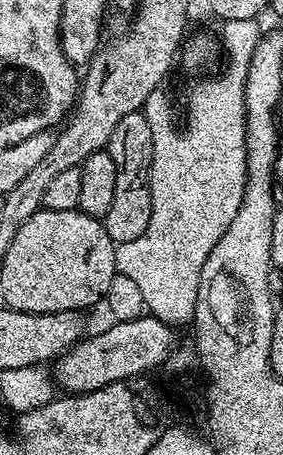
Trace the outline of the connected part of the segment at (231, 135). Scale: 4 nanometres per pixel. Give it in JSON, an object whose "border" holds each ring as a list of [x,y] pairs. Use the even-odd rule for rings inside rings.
{"border":[[[235,19],[226,21],[220,26],[221,37],[219,45],[223,50],[223,61],[225,57],[225,70],[217,73],[214,77],[205,77],[202,81],[197,81],[189,89],[189,94],[185,97],[185,122],[181,129],[177,126],[177,121],[173,118],[173,101],[165,94],[164,88],[151,91],[147,95],[147,103],[143,110],[147,124],[151,127],[151,139],[153,140],[153,158],[151,159],[151,171],[149,172],[149,186],[151,187],[151,223],[147,223],[147,231],[139,235],[139,239],[131,239],[131,243],[123,243],[115,248],[115,263],[117,272],[127,275],[127,279],[139,286],[139,291],[143,295],[143,303],[146,310],[152,316],[158,317],[163,323],[174,327],[180,325],[188,326],[195,315],[195,299],[199,299],[199,283],[203,275],[203,263],[207,263],[207,255],[211,255],[211,247],[223,239],[223,231],[231,227],[231,219],[239,215],[239,207],[243,203],[245,194],[245,176],[247,175],[247,143],[245,142],[245,84],[247,83],[247,67],[251,67],[251,55],[255,55],[255,47],[261,42],[263,30],[255,19]]]}

